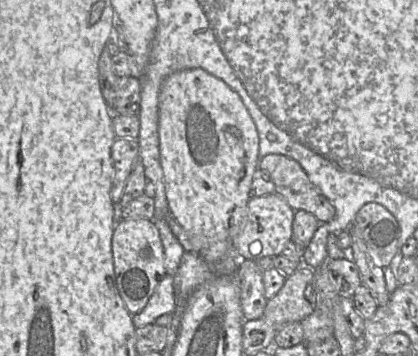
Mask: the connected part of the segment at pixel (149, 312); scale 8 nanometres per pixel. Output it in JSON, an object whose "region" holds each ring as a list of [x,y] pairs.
{"region":[[[166,275],[158,284],[145,308],[132,315],[133,323],[136,328],[152,324],[161,315],[172,314],[175,306],[174,277]]]}

